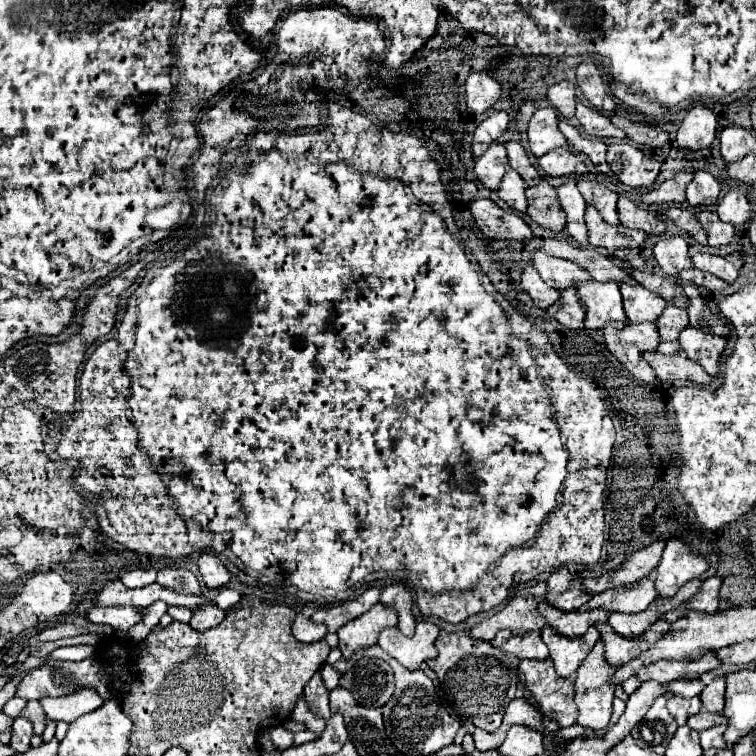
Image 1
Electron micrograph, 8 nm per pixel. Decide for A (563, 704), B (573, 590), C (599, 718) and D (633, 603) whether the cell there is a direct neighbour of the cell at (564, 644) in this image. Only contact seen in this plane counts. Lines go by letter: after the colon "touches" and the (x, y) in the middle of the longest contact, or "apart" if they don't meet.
A: touches (555, 670)
B: apart
C: touches (586, 657)
D: apart

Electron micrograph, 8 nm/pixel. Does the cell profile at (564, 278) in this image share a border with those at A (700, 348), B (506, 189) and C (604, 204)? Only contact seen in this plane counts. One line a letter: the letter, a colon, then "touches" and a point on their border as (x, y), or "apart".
A: apart
B: apart
C: apart

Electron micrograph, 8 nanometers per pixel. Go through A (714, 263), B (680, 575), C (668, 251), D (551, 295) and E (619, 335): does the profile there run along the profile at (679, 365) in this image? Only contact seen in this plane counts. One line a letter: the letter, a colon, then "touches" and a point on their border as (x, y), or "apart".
A: apart
B: apart
C: apart
D: apart
E: touches (649, 363)

